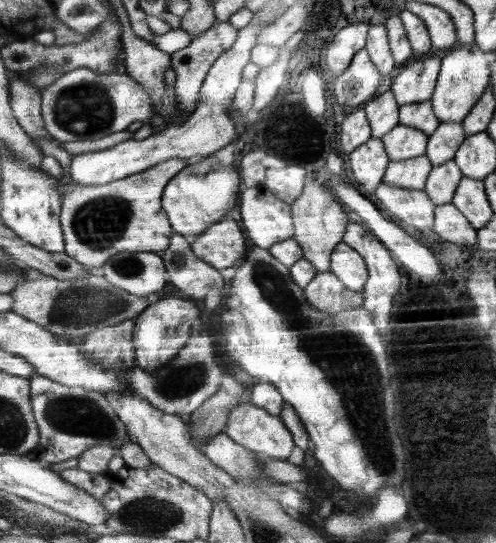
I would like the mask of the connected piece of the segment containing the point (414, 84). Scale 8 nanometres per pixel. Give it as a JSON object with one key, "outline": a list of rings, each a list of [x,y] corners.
{"outline":[[[438,57],[416,60],[392,81],[390,92],[399,106],[425,102],[432,98],[441,62]]]}

